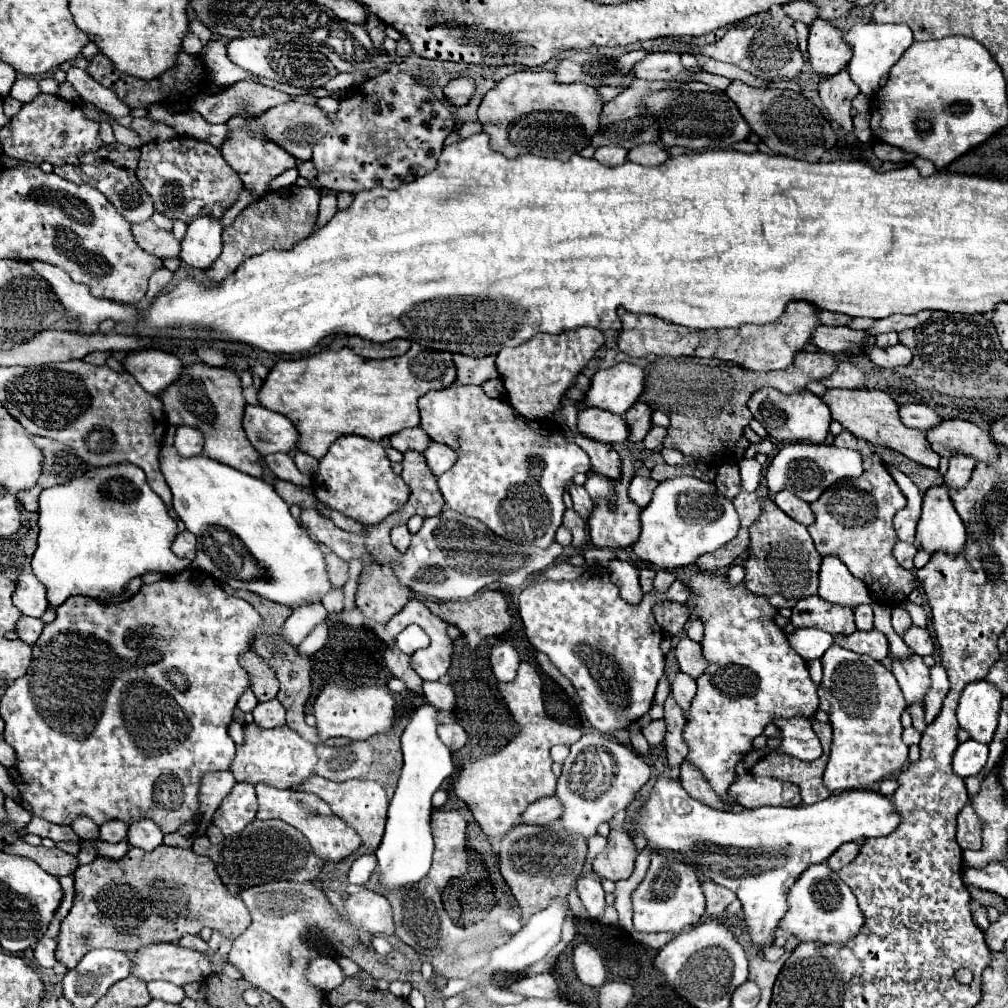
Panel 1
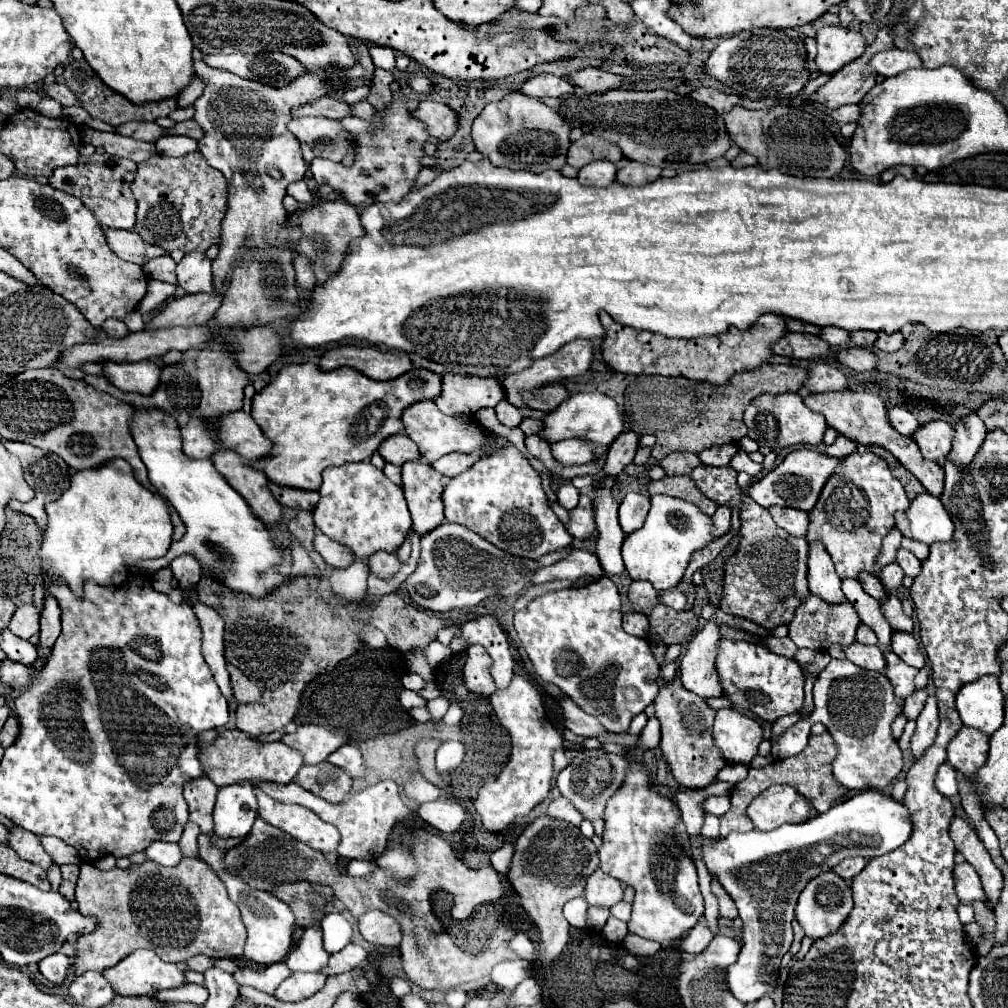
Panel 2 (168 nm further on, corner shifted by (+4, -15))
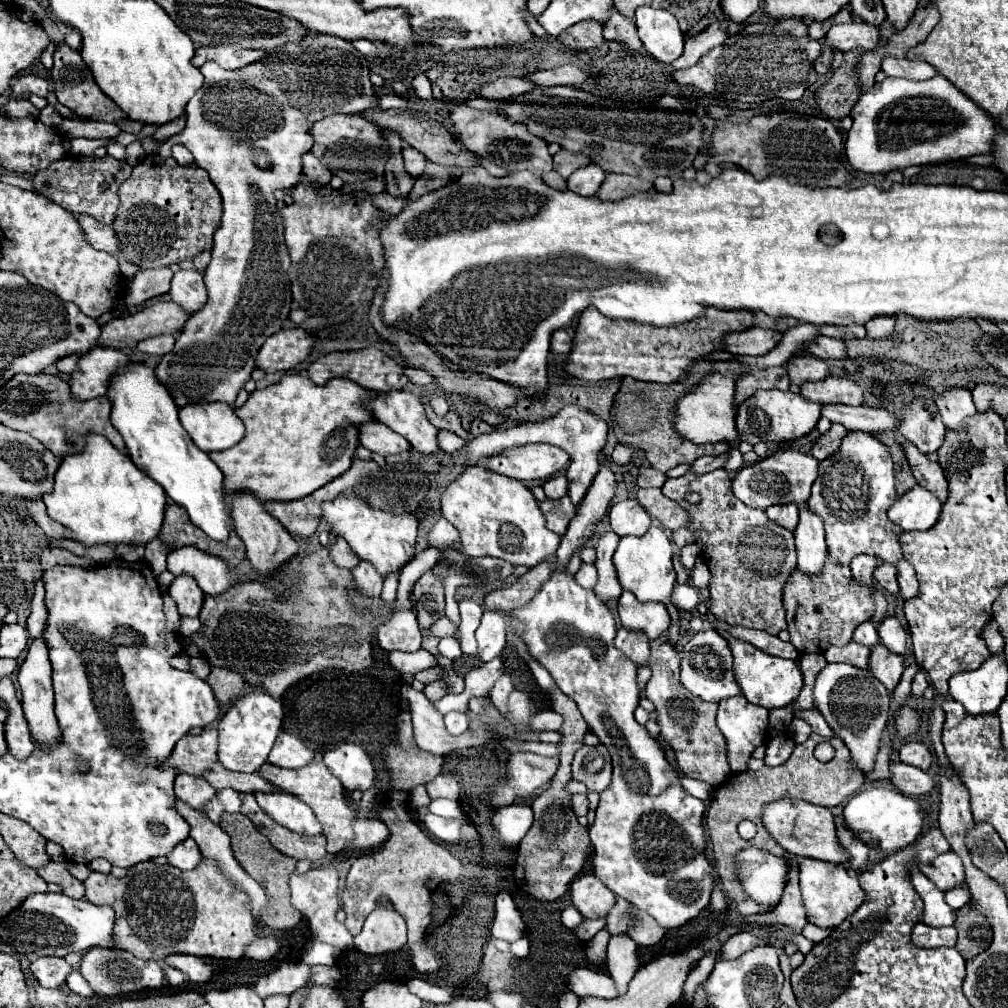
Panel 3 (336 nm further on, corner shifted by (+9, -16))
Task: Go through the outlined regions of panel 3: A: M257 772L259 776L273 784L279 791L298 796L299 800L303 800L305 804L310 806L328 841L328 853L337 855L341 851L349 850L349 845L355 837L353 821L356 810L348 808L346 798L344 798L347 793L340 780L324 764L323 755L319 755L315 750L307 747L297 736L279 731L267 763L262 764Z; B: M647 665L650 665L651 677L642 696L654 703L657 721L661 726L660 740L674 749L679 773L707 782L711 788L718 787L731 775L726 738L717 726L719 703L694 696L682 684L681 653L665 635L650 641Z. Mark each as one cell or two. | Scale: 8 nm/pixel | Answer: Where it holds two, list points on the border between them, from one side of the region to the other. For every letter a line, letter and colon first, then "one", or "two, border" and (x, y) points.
A: two, border (317, 754), (307, 763), (296, 768), (278, 767), (272, 763), (267, 763)
B: one

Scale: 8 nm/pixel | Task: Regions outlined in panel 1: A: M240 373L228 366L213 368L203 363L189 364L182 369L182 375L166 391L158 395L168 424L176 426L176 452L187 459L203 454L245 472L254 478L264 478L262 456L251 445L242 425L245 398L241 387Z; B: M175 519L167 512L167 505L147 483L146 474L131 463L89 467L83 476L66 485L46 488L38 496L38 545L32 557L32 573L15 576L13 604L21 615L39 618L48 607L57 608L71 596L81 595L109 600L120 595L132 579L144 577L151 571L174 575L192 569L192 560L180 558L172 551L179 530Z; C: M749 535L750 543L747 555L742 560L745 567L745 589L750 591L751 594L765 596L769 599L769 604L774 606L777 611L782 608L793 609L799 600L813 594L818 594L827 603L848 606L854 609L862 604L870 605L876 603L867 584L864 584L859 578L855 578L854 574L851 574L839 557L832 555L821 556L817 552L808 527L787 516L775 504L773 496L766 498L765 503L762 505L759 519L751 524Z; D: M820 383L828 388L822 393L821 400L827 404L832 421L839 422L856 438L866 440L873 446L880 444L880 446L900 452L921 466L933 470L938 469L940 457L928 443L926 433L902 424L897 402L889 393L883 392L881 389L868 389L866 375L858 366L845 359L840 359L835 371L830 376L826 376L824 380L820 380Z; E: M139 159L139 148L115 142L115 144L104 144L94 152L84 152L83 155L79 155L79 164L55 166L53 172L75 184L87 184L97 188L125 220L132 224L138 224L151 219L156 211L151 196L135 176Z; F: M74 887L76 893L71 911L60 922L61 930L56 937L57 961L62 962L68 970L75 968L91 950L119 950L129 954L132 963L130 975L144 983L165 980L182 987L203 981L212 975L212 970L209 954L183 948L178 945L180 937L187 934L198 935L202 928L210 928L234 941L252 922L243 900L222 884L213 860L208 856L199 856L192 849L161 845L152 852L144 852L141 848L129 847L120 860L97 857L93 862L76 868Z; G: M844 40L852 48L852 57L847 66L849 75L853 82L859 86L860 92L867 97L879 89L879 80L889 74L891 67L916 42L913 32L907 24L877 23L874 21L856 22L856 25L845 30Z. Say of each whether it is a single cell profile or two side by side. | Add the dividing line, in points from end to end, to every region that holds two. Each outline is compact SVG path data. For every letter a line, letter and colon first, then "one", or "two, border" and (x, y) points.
A: two, border (177, 427), (183, 424), (199, 430), (203, 435), (202, 453)
B: two, border (32, 573), (42, 583), (48, 606)
C: two, border (822, 556), (817, 577), (818, 593)
D: two, border (865, 387), (831, 387), (828, 389)
E: one
F: two, border (177, 944), (164, 941), (149, 943), (129, 954)
G: one

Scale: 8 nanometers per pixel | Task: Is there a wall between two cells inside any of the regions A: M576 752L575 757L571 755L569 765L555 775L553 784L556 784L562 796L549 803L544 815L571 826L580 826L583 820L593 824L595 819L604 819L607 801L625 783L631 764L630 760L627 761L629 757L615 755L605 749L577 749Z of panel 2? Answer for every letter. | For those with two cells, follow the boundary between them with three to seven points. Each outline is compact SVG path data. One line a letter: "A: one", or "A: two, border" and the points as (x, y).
A: two, border (561, 796), (571, 804), (583, 819)

